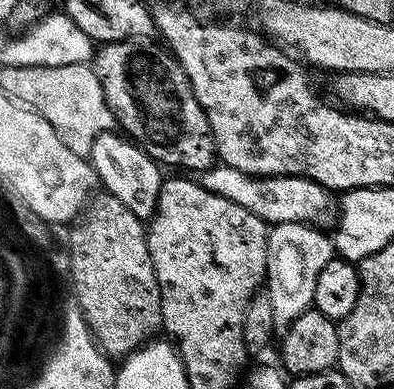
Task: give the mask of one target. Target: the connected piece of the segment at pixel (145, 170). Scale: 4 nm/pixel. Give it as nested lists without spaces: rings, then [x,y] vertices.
[[[115,131],[102,133],[97,135],[97,139],[93,139],[89,160],[92,167],[95,168],[98,184],[106,192],[121,199],[121,203],[125,203],[125,207],[129,207],[129,211],[133,211],[133,215],[144,219],[155,216],[157,199],[161,195],[161,187],[165,180],[165,173],[162,173],[164,170],[161,168],[160,162],[153,160],[134,141]]]

